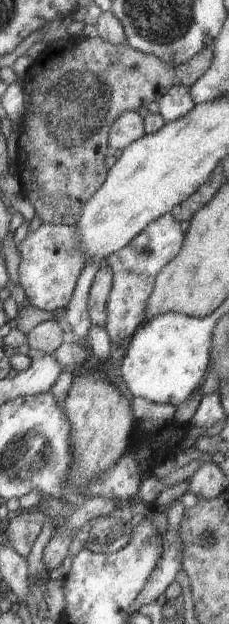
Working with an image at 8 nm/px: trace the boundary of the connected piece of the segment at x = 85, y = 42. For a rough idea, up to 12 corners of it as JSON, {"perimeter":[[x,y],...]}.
{"perimeter":[[66,36],[23,73],[21,196],[72,226],[100,190],[120,114],[190,88],[171,67]]}

